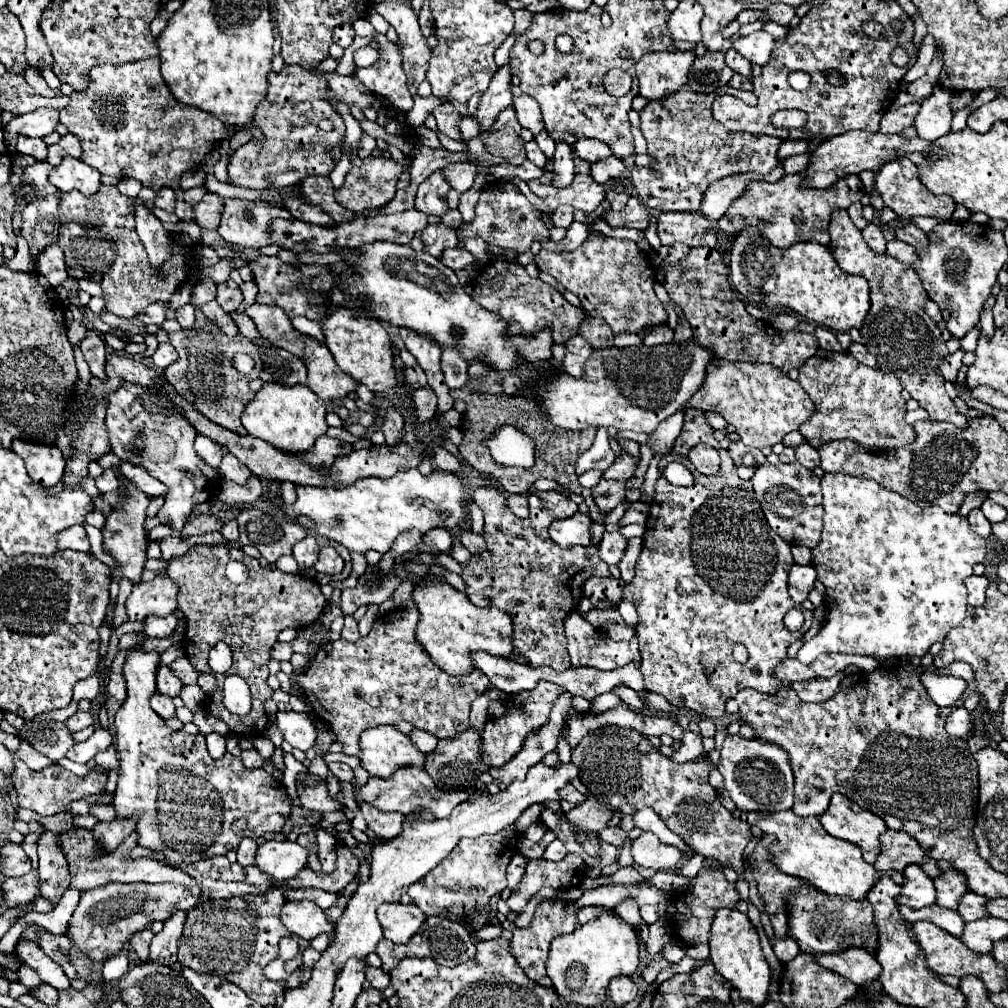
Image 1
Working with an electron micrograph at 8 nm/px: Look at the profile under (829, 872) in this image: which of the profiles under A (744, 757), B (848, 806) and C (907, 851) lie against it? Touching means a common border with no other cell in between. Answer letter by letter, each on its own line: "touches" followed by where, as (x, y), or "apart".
A: touches (763, 811)
B: touches (846, 840)
C: touches (878, 870)

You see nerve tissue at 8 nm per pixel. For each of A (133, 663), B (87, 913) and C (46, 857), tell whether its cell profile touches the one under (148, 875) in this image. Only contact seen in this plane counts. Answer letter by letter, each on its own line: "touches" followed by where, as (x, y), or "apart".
A: touches (169, 864)
B: touches (147, 882)
C: touches (69, 873)

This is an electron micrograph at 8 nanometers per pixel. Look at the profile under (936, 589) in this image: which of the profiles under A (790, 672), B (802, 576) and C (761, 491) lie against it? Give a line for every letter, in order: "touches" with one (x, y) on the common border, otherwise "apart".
A: touches (802, 661)
B: touches (815, 571)
C: touches (822, 515)

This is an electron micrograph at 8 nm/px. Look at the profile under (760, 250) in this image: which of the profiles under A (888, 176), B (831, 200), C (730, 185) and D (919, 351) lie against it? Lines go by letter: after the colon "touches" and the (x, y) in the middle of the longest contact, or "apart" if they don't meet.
A: apart
B: touches (776, 245)
C: apart
D: touches (854, 274)

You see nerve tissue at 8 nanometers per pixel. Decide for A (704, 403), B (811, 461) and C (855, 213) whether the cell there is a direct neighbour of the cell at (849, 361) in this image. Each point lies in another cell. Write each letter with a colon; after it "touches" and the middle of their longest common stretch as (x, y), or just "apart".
A: touches (811, 401)
B: touches (811, 445)
C: apart

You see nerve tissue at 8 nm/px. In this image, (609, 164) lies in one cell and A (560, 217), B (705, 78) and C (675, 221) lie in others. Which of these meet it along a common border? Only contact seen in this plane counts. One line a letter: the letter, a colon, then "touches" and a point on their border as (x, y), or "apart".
A: apart
B: apart
C: apart

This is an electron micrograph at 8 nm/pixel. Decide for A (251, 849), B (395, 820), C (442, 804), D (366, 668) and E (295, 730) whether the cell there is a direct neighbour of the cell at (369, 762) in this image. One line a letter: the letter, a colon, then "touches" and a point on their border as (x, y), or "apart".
A: apart
B: apart
C: touches (398, 769)
D: touches (366, 729)
E: apart

